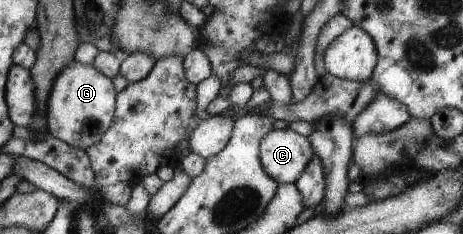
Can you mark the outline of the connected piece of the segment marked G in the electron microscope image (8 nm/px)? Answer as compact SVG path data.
M71 61L55 75L47 95L44 110L47 134L84 151L95 144L109 128L115 95L111 79L102 75L92 64Z

